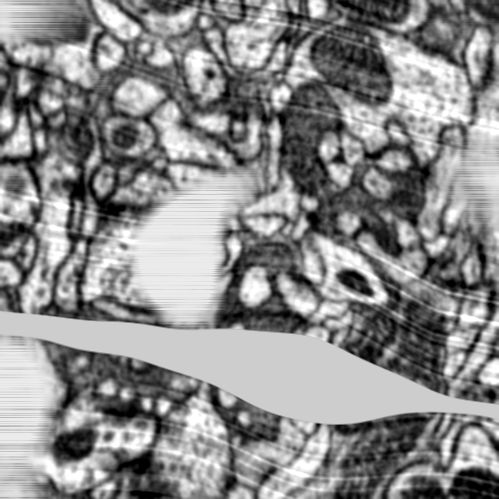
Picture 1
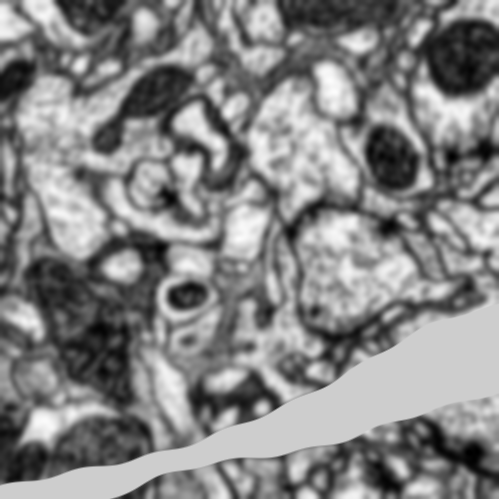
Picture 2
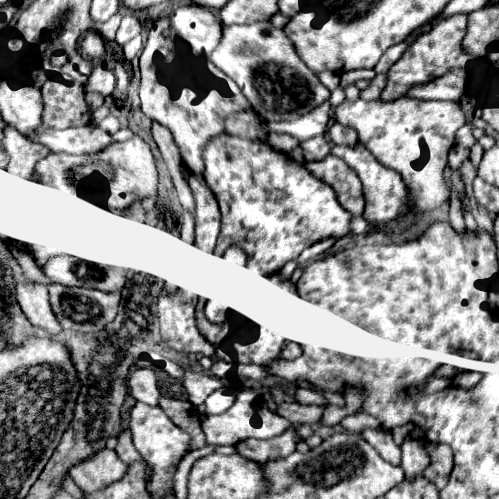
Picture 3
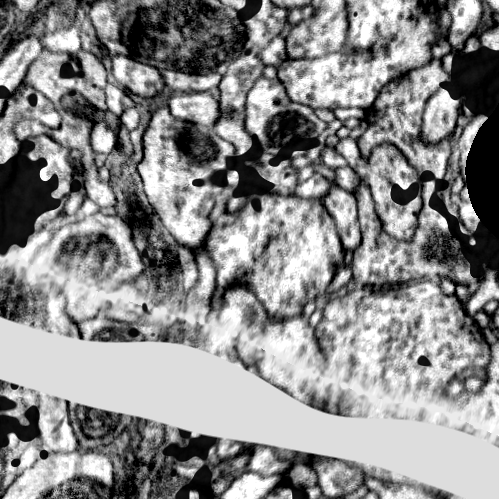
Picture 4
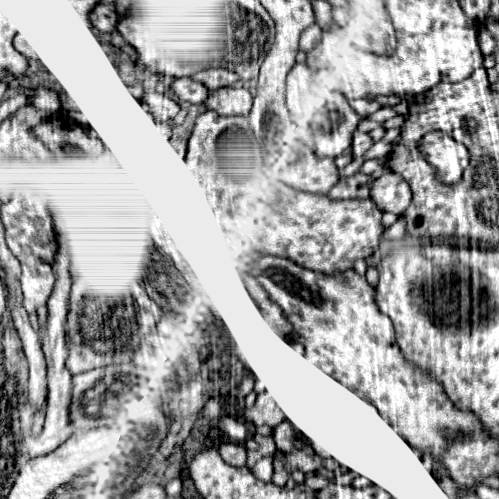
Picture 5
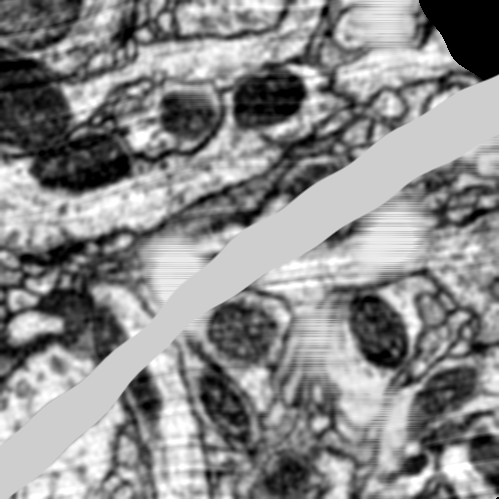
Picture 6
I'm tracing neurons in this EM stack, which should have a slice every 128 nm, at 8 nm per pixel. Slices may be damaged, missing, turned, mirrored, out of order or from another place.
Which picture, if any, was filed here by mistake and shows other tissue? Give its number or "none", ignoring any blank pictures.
none

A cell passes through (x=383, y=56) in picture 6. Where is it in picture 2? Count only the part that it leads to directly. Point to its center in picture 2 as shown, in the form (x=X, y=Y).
(x=337, y=94)

